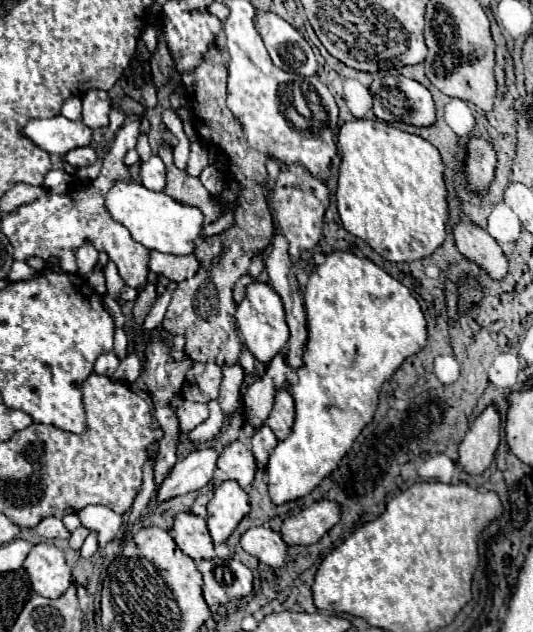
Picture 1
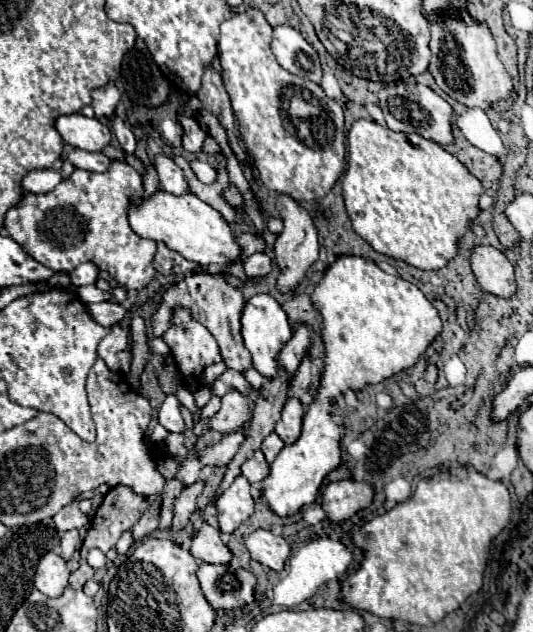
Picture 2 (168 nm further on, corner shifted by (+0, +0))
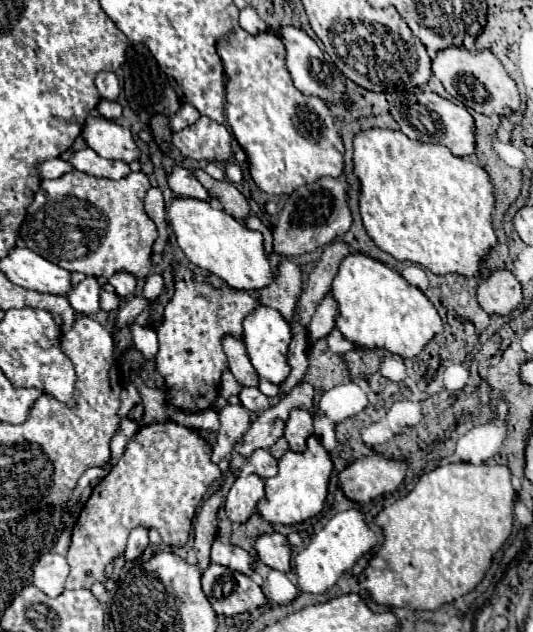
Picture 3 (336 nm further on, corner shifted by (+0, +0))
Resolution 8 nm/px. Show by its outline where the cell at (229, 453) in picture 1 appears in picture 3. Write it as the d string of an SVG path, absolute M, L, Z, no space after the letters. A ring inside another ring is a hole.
M254 450L252 456L248 458L248 462L254 468L254 474L260 476L262 480L272 478L278 472L278 462L276 462L276 458L272 458L272 454L268 450Z

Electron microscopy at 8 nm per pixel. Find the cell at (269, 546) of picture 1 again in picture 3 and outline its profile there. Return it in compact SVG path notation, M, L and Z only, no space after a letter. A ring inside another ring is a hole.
M272 532L272 534L262 534L256 538L256 544L254 544L260 560L274 568L274 570L280 570L280 572L288 572L290 570L290 556L292 556L292 550L290 550L290 544L286 540L286 536L278 534L278 532Z

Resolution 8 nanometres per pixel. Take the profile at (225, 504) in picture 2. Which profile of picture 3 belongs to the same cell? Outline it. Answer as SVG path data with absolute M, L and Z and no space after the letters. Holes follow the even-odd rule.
M240 474L226 496L226 518L234 524L244 524L256 510L256 504L262 496L264 482L256 474Z

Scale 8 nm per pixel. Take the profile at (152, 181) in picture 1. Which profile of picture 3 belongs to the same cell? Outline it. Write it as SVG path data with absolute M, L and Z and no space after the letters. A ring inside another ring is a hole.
M174 166L174 170L168 174L168 188L174 192L174 196L180 198L210 200L210 194L204 190L204 186L192 176L190 170L182 166Z

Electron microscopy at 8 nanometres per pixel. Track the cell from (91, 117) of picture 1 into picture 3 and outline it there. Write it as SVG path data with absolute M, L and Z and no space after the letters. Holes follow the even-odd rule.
M100 72L96 76L96 88L100 92L100 98L104 98L104 100L116 100L120 94L118 78L112 72Z

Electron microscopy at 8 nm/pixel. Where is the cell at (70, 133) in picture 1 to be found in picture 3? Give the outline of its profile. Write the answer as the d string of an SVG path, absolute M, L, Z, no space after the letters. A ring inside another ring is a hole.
M88 116L82 124L82 140L88 148L98 152L102 158L132 162L140 158L140 150L134 144L134 136L128 128L118 126L102 116Z

